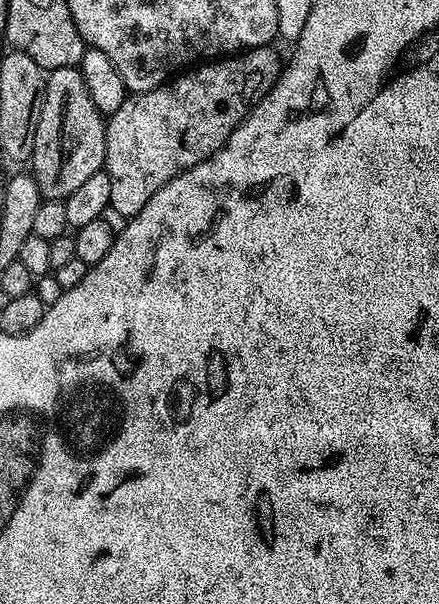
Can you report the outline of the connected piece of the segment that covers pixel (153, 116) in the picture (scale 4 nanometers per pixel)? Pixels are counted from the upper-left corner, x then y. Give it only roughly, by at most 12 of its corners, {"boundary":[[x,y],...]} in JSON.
{"boundary":[[273,47],[129,93],[105,122],[125,218],[222,149],[281,77]]}

